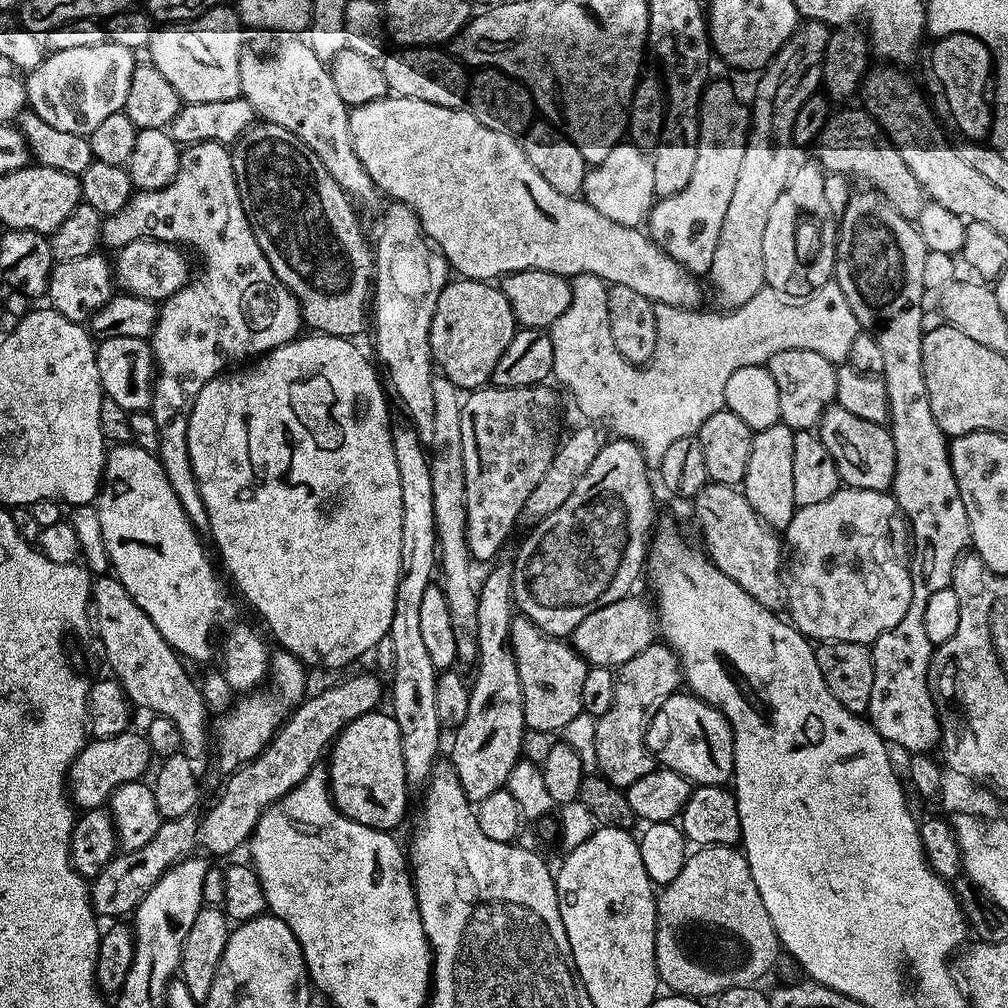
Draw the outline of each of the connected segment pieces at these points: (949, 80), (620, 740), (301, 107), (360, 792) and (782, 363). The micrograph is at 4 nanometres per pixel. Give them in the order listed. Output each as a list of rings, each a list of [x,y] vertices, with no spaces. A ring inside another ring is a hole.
[[[965,32],[941,36],[933,44],[932,70],[944,88],[946,104],[957,128],[969,141],[983,141],[991,133],[994,115],[991,99],[984,96],[994,70],[992,52],[977,36]]]
[[[654,642],[642,654],[634,654],[630,662],[615,669],[614,702],[606,714],[596,721],[594,744],[597,751],[597,769],[611,784],[627,790],[638,778],[654,771],[654,757],[646,746],[649,718],[674,693],[681,691],[680,658],[663,642]]]
[[[307,31],[287,33],[280,44],[280,50],[272,61],[246,48],[239,56],[239,88],[244,100],[254,106],[261,121],[282,126],[290,130],[330,170],[330,178],[338,182],[341,190],[357,205],[372,208],[382,200],[376,183],[366,174],[358,154],[354,154],[354,142],[350,138],[350,111],[335,91],[334,80],[329,74],[327,63],[322,62],[309,46]],[[360,203],[360,204],[359,204]]]
[[[387,711],[354,718],[333,740],[326,763],[332,803],[343,816],[380,832],[392,832],[403,822],[410,789],[402,762],[402,734],[398,722]]]
[[[791,348],[778,350],[778,354],[774,354],[774,358],[770,358],[766,366],[778,386],[778,406],[782,423],[790,426],[793,432],[807,432],[815,429],[824,411],[836,399],[837,365],[822,358],[822,354],[814,350]]]

